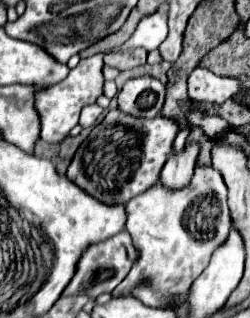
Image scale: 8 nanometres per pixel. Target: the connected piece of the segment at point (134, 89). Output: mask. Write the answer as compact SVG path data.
M152 76L128 80L118 92L118 108L134 118L154 118L164 104L164 86Z

